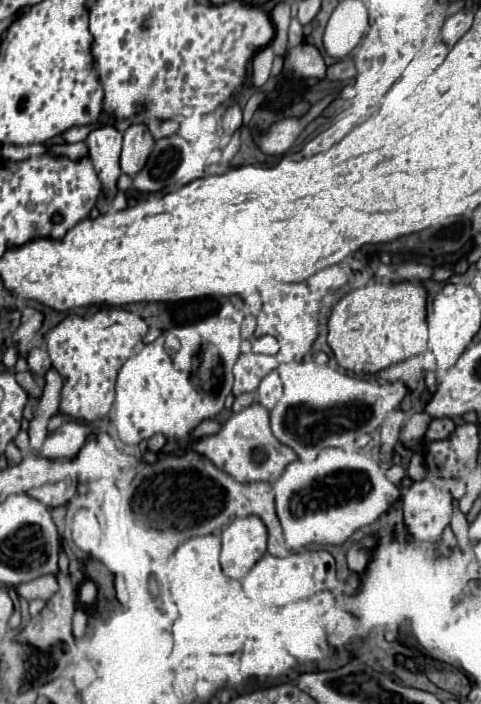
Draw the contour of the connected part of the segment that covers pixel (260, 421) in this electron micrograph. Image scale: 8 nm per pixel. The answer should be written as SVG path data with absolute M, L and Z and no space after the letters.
M252 404L246 410L234 414L232 418L228 418L220 432L214 436L206 436L194 442L192 446L196 452L200 452L202 456L206 456L208 460L212 460L220 470L228 472L232 478L236 478L238 482L254 482L254 480L262 480L262 482L276 482L284 468L298 460L298 454L278 442L270 430L270 418L268 418L268 410L262 408L262 404Z

